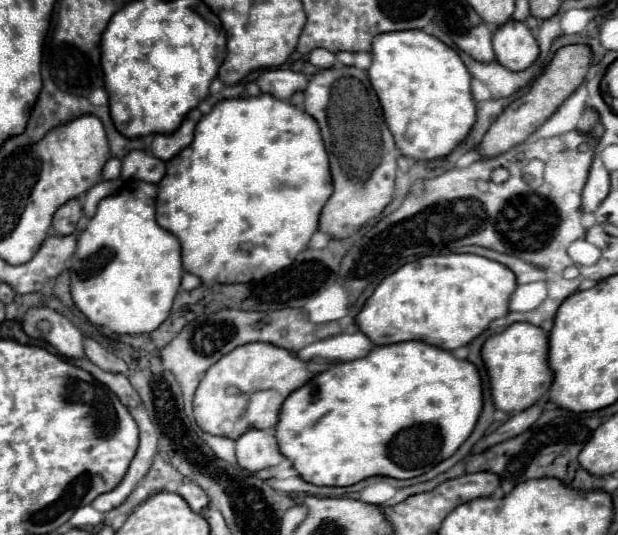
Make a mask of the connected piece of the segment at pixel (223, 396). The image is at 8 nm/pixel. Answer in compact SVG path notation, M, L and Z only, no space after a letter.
M246 343L224 355L220 361L216 361L200 381L196 395L194 395L194 417L202 431L210 435L230 437L238 439L248 429L274 429L278 423L278 413L284 403L284 399L296 389L302 387L308 379L312 379L312 373L308 369L308 363L298 359L292 351L284 347L276 347L272 343Z

